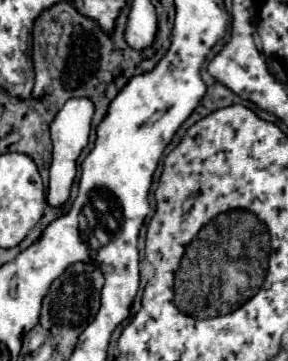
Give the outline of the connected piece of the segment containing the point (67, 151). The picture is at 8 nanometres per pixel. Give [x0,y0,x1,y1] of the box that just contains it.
[47,98,95,206]

